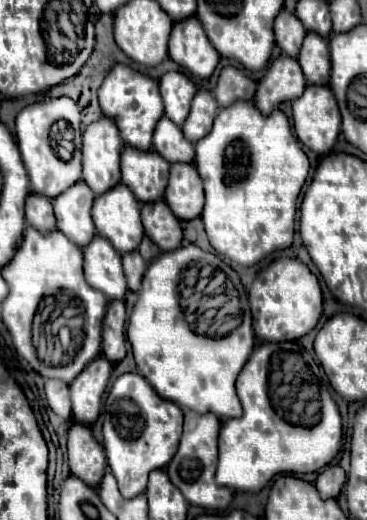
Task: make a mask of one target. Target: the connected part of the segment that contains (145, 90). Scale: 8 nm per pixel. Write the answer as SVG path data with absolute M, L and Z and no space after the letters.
M116 64L108 76L104 78L102 86L98 88L98 100L102 114L114 120L114 124L120 130L122 140L128 146L134 146L138 150L150 150L152 148L152 134L156 128L156 122L162 118L162 96L158 90L158 82L150 76L144 76L124 64Z

